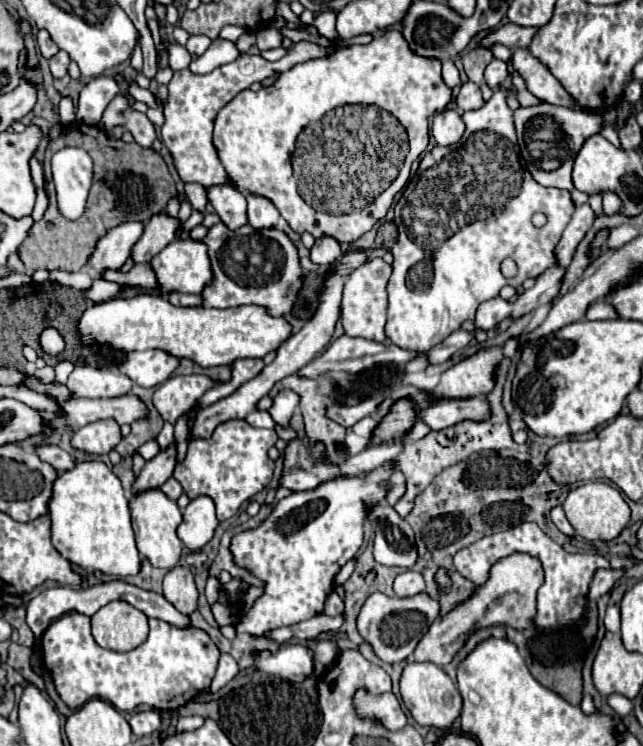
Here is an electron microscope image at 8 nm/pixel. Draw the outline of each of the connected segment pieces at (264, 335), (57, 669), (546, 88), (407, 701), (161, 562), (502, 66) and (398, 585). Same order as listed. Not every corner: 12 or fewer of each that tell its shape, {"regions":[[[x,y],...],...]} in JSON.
{"regions":[[[162,296],[86,308],[80,342],[158,348],[202,368],[288,340],[260,306],[178,308]],[[58,618],[42,656],[60,698],[176,710],[210,686],[220,650],[200,628],[150,620],[124,652],[90,618]],[[516,50],[512,66],[536,98],[578,108],[552,72],[528,50]],[[408,660],[400,696],[420,726],[450,728],[462,698],[432,662]],[[160,488],[132,494],[138,552],[174,568],[182,512]],[[494,58],[484,80],[492,90],[508,76],[508,64]],[[406,570],[396,576],[394,592],[410,598],[424,592],[426,584],[420,572]]]}

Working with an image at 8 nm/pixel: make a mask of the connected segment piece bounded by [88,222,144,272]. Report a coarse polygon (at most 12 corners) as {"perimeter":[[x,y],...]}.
{"perimeter":[[124,222],[96,244],[88,266],[118,270],[142,236],[142,222]]}

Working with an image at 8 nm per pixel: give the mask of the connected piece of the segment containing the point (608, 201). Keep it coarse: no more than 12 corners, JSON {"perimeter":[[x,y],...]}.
{"perimeter":[[604,194],[604,212],[614,214],[620,208],[620,196]]}

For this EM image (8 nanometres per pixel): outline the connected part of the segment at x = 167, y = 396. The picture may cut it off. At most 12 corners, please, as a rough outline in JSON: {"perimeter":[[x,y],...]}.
{"perimeter":[[202,374],[172,376],[152,402],[166,422],[192,410],[212,380]]}

